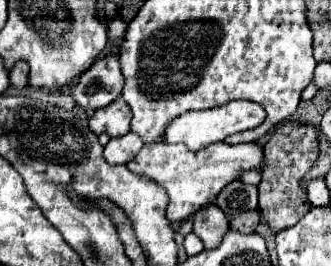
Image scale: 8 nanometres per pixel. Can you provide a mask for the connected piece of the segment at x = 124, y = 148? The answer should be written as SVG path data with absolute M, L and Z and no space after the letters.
M128 132L120 138L110 138L104 148L104 158L110 164L128 164L142 150L142 146L144 142L134 132Z

